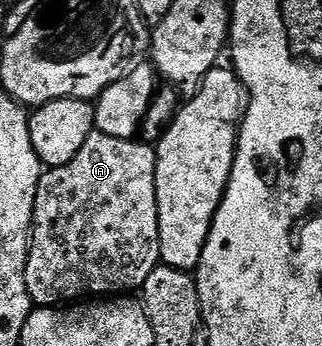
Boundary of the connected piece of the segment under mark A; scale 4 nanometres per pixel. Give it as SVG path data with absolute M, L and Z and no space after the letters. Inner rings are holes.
M95 129L71 162L42 172L24 273L28 295L36 306L54 308L92 297L131 293L147 283L147 275L161 264L156 162L152 144L141 139L115 139Z

